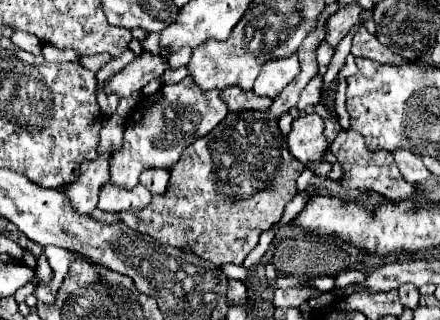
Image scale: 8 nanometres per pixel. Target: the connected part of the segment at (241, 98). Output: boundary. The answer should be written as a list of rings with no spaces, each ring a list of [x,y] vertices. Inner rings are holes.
[[[238,86],[222,90],[222,100],[228,106],[228,112],[242,112],[242,110],[268,110],[272,100],[256,96],[254,92],[244,92]]]

